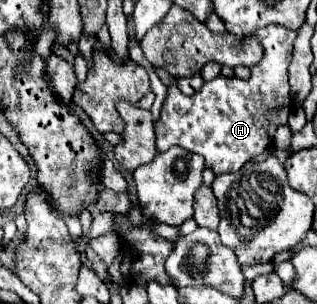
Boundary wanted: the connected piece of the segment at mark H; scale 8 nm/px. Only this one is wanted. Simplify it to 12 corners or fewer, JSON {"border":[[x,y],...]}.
{"border":[[296,31],[254,33],[248,81],[168,87],[156,149],[236,173],[288,121]]}

